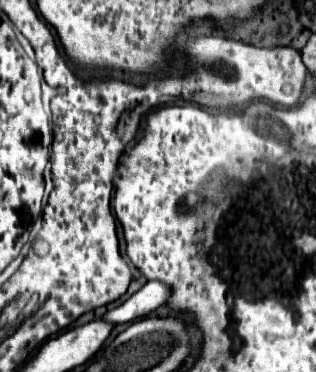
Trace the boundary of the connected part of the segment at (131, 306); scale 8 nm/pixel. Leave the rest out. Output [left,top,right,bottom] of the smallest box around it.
[103,280,171,324]

